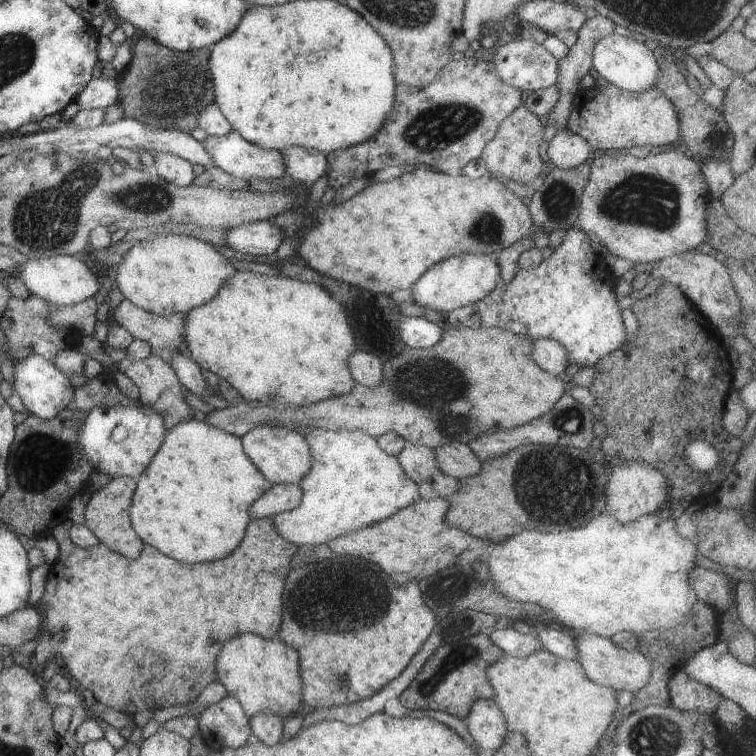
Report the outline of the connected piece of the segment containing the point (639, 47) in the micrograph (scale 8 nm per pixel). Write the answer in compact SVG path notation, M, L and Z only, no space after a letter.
M612 33L595 44L592 52L592 68L601 78L605 78L616 87L624 91L640 93L655 87L657 77L660 75L658 62L655 61L651 51L630 36L624 37Z

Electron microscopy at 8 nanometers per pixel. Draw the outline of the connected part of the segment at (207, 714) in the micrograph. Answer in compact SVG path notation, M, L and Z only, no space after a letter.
M231 695L209 705L198 717L198 731L213 751L223 747L239 748L252 739L248 717L243 712L240 702Z

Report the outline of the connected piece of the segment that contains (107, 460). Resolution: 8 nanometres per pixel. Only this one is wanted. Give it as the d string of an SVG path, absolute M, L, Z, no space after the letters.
M99 406L92 408L79 432L79 452L95 466L95 471L107 476L128 476L137 479L159 450L166 435L161 415L150 406Z

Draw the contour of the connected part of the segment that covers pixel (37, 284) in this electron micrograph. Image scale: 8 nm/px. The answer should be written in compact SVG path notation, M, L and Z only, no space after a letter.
M57 255L44 259L27 259L20 265L17 272L8 277L15 277L27 288L29 294L42 298L45 302L56 306L72 305L92 297L99 288L97 276L89 270L85 262L77 260L72 255Z

